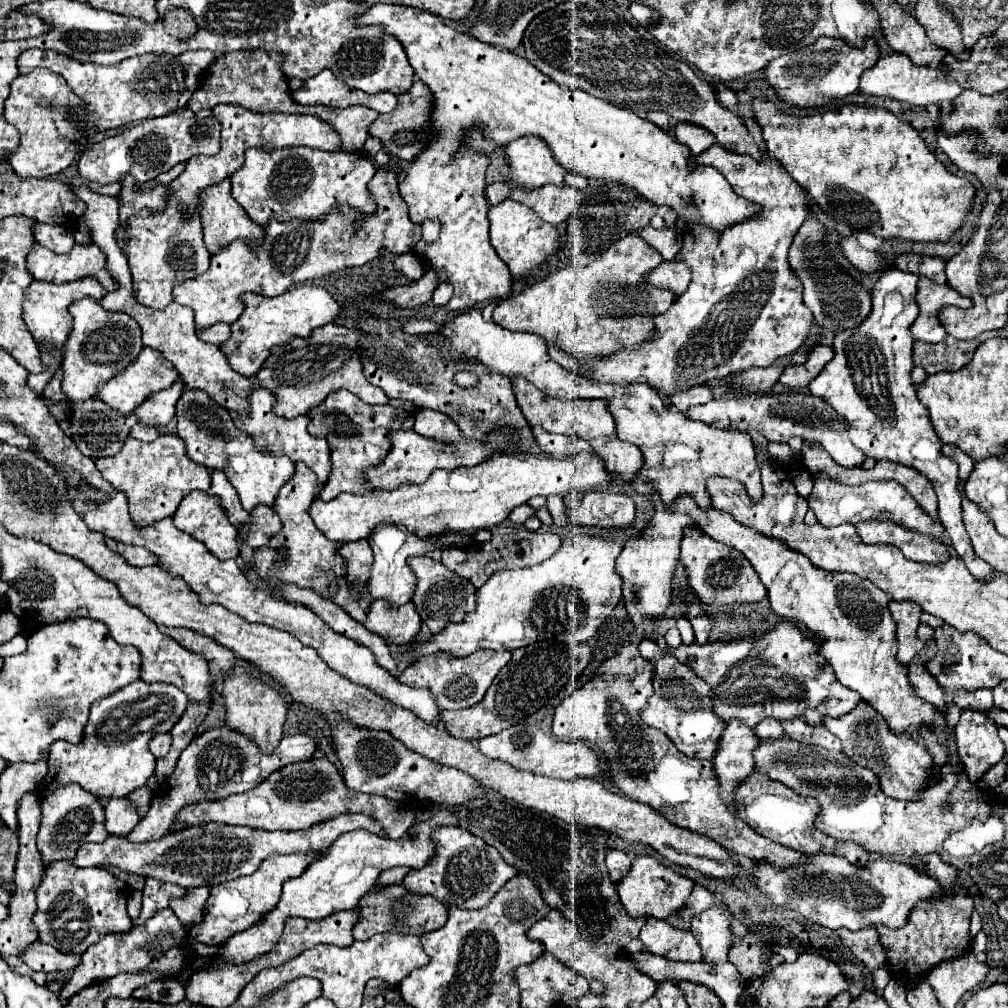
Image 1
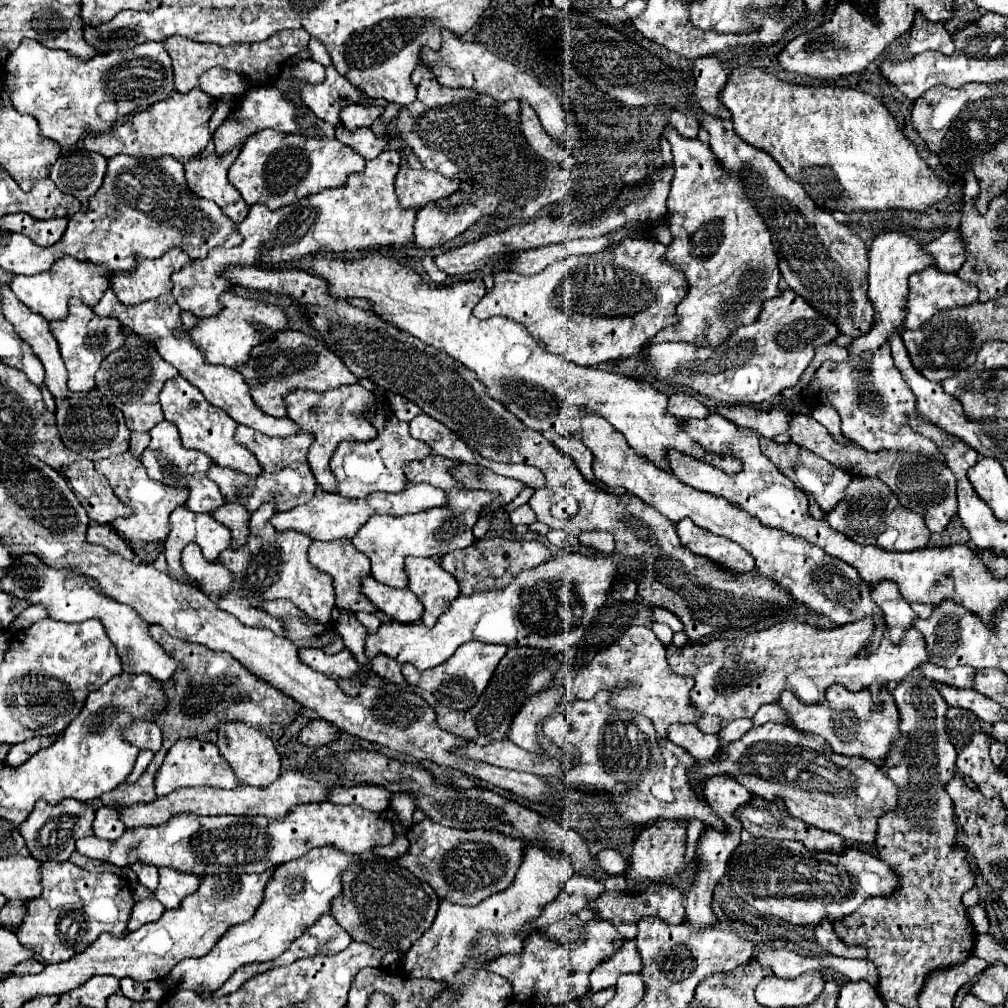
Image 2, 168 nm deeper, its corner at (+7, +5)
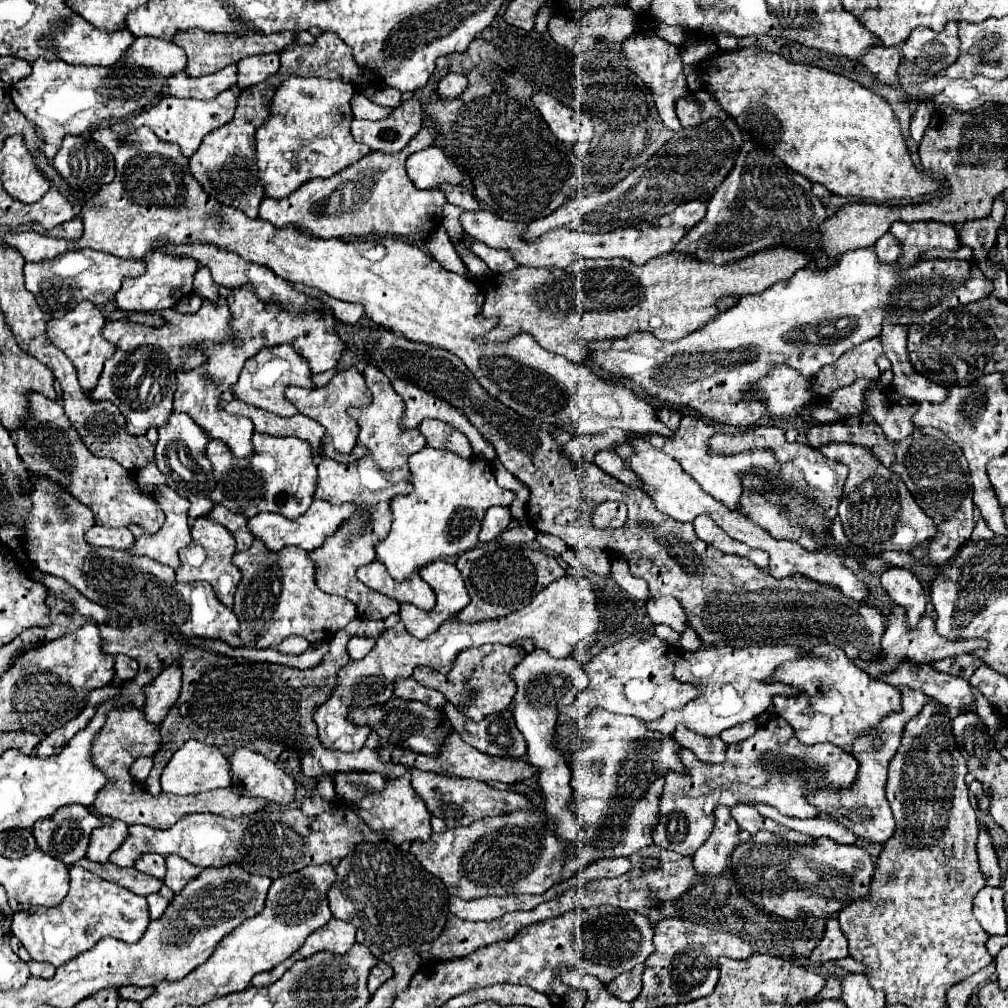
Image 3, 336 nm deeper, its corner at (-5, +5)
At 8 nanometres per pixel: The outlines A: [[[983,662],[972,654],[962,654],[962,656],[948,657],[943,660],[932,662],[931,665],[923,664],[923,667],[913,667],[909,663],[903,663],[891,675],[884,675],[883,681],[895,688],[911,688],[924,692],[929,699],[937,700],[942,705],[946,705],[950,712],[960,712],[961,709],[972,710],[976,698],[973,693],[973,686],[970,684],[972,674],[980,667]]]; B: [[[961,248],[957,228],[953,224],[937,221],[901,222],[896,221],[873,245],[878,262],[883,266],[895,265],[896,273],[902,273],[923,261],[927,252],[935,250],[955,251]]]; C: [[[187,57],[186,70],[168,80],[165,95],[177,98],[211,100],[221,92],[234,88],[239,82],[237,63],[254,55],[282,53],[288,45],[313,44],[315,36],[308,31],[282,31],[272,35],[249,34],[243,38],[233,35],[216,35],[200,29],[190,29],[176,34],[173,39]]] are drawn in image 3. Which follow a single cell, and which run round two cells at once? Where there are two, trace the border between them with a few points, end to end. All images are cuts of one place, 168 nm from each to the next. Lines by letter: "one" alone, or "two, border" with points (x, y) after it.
A: two, border (931, 665), (932, 668), (938, 671), (968, 680)
B: two, border (888, 233), (896, 241), (900, 250), (899, 255), (895, 259), (895, 264)
C: two, border (236, 64), (229, 63), (217, 71), (195, 78), (188, 75), (187, 69)

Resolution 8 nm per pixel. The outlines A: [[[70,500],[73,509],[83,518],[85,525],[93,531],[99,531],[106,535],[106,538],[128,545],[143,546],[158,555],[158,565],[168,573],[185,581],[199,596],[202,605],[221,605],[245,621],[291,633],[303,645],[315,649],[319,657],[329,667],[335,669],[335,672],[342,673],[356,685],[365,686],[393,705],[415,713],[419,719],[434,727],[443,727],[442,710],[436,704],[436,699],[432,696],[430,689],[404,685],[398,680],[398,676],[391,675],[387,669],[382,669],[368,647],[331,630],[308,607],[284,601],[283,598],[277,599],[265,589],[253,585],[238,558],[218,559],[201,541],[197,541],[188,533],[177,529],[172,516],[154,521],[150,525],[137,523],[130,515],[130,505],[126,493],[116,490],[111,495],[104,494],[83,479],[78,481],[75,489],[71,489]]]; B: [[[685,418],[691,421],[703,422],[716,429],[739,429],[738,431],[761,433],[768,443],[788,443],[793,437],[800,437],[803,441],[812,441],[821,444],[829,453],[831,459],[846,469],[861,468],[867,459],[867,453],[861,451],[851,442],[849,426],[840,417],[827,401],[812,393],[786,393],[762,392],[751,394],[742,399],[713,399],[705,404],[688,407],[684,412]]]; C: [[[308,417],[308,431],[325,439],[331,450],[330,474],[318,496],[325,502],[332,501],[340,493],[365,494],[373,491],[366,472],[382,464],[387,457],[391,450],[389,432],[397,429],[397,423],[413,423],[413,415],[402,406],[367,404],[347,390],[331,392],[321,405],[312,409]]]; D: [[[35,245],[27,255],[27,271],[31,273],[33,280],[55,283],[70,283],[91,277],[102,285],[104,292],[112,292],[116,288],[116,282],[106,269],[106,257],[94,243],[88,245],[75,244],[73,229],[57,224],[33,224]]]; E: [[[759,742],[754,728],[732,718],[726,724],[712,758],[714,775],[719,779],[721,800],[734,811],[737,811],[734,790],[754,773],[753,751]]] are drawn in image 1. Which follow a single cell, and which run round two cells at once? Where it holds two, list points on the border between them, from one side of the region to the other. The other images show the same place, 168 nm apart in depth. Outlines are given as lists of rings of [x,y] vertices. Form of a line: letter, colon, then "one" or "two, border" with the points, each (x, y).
A: one
B: one
C: one
D: two, border (35, 242), (58, 253), (66, 253), (76, 244)
E: one

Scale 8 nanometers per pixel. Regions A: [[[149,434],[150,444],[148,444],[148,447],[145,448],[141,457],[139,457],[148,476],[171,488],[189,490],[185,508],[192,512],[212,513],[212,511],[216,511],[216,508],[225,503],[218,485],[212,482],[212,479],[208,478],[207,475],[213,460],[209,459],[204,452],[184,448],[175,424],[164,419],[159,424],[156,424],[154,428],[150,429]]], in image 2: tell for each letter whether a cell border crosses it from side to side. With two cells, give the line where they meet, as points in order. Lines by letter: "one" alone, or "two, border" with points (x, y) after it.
A: one

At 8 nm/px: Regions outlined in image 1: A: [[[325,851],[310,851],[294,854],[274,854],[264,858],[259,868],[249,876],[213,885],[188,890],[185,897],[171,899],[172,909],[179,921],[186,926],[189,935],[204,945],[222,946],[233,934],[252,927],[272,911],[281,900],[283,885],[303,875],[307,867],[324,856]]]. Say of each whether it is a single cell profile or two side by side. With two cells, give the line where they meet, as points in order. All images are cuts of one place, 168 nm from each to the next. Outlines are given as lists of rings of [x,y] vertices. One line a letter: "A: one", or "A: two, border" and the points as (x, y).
A: two, border (210, 888), (204, 904), (202, 921), (187, 929)

